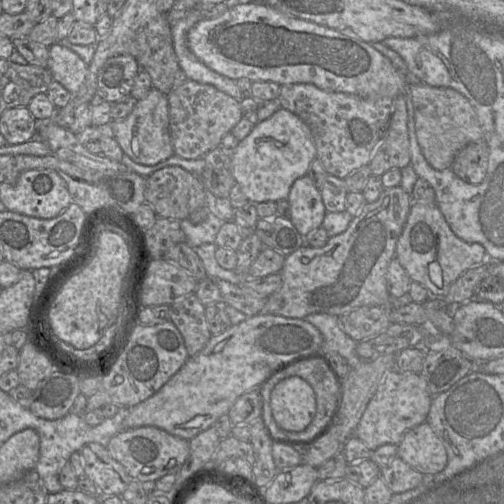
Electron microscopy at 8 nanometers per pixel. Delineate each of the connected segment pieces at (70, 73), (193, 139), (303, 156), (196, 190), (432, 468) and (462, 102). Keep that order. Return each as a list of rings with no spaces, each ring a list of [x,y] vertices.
[[[54,43],[49,50],[48,69],[53,80],[70,93],[77,93],[85,81],[88,65],[62,43]]]
[[[186,79],[167,94],[169,104],[169,132],[176,156],[184,159],[204,157],[221,145],[222,138],[243,116],[240,101],[210,84]]]
[[[280,107],[268,119],[258,121],[252,131],[239,142],[230,159],[231,171],[235,182],[239,185],[249,202],[277,202],[288,199],[294,181],[308,173],[308,169],[316,157],[316,145],[310,128],[296,114]]]
[[[167,166],[145,177],[145,202],[158,217],[183,220],[206,206],[200,179],[180,166]]]
[[[427,421],[405,433],[398,456],[423,475],[441,472],[448,461],[444,444]]]
[[[409,77],[409,95],[413,101],[418,144],[426,161],[434,169],[450,169],[460,150],[469,143],[483,139],[477,113],[460,92],[447,87],[433,87]]]

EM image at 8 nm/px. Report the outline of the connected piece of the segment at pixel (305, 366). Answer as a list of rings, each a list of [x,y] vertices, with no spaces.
[[[319,355],[292,363],[277,371],[266,384],[264,398],[267,411],[271,411],[271,391],[278,382],[290,376],[300,376],[312,386],[316,396],[316,413],[312,422],[303,431],[288,432],[281,427],[279,433],[291,438],[309,438],[321,429],[334,410],[337,400],[336,379],[328,362]]]

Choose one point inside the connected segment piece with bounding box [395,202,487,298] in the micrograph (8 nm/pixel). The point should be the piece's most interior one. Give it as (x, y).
(430, 252)

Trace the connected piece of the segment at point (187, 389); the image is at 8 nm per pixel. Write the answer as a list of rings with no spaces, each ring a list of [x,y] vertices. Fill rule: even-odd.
[[[257,314],[232,325],[225,332],[212,336],[204,349],[189,357],[181,369],[174,374],[154,395],[127,409],[124,429],[155,426],[168,433],[190,441],[199,433],[212,427],[222,415],[228,414],[236,400],[261,382],[273,369],[299,355],[321,349],[322,333],[305,318],[289,318],[276,314]]]

